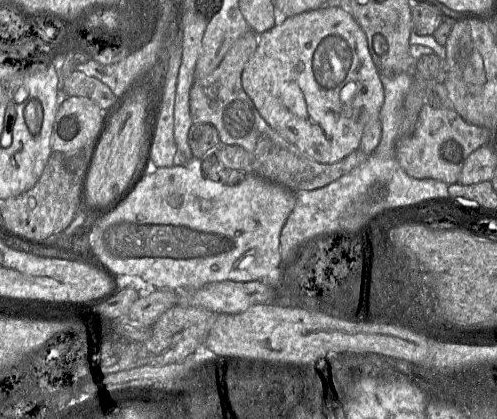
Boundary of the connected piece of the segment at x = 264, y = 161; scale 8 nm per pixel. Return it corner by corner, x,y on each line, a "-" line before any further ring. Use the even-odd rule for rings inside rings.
250,31
241,36
210,75
195,81
190,90
193,122
214,126
222,145
238,145
250,154
252,173
294,193
324,187
362,165
369,155
360,148
336,163
318,162
282,137
264,120
241,84
242,71
257,48
259,35

